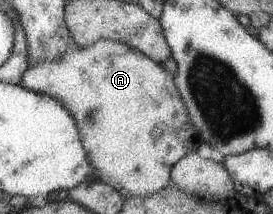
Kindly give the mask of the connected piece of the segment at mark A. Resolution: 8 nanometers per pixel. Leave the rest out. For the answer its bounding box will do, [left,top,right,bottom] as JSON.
[19,39,201,197]

